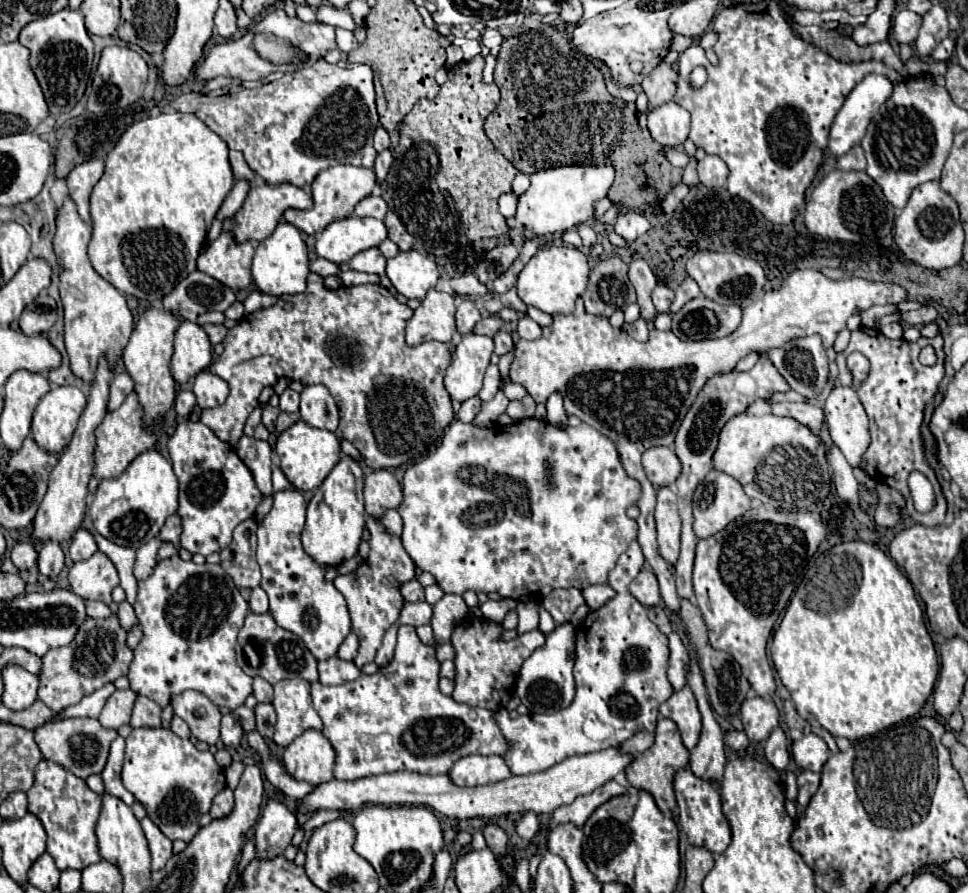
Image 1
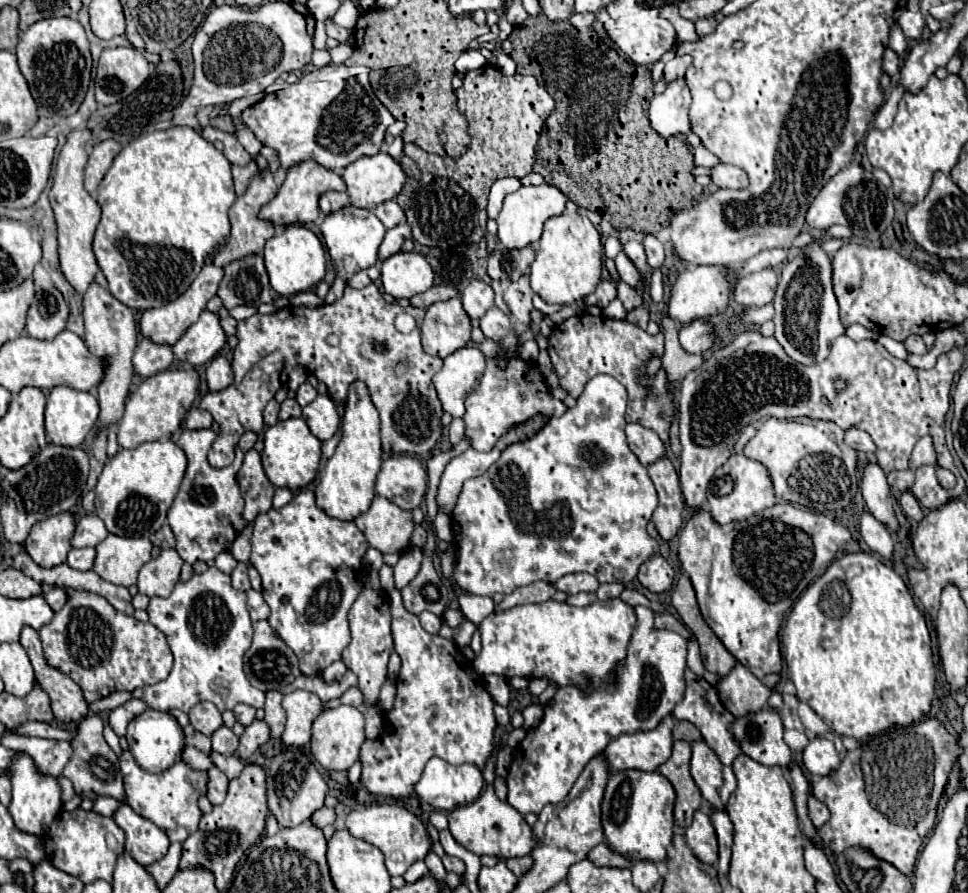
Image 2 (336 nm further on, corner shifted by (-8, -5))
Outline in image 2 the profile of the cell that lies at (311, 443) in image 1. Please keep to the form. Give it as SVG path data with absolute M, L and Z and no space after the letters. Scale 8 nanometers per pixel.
M288 418L278 420L274 426L266 428L264 432L264 450L262 450L262 466L268 476L268 480L278 488L288 488L292 492L298 492L300 488L308 486L320 464L320 440L310 434L310 428L306 426L304 418Z

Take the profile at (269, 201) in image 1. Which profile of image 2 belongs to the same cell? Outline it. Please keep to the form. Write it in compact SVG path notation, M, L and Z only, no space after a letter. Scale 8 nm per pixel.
M306 160L306 162L300 162L296 166L292 166L286 174L286 180L284 184L280 186L276 198L272 198L262 210L260 210L260 218L264 220L270 220L274 222L276 226L288 226L288 224L308 224L308 222L314 222L320 214L320 208L318 208L318 198L328 192L328 190L346 190L346 184L342 182L342 176L316 164L314 160Z

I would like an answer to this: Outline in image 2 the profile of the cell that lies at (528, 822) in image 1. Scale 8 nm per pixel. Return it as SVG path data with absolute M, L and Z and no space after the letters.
M636 606L636 616L638 624L628 646L626 664L616 670L616 688L596 690L588 696L582 696L574 686L560 688L544 706L542 722L514 750L506 786L508 804L520 814L538 814L546 804L562 802L590 758L602 752L608 742L626 732L656 728L682 700L688 642L678 632L654 630L654 612L650 608Z

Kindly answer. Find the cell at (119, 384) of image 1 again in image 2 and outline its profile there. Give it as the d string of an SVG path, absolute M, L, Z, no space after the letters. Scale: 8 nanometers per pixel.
M140 338L136 354L132 358L134 372L148 378L166 370L174 360L170 344L156 344L150 338Z

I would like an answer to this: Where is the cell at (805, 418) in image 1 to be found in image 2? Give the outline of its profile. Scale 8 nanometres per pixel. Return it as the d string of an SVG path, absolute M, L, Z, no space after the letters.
M850 428L846 430L846 444L858 452L874 452L876 450L876 444L872 442L870 434L858 430L858 428Z

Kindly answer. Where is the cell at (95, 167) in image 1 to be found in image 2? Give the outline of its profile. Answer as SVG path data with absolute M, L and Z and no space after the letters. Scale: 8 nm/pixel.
M106 140L106 142L98 142L90 154L88 166L86 166L86 176L84 176L84 186L86 190L92 194L98 184L102 182L104 174L108 172L112 160L116 158L116 154L120 152L120 144L114 140Z

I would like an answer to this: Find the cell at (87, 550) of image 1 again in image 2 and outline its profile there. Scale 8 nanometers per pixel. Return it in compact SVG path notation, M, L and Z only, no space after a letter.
M72 548L66 564L74 570L92 570L94 558L96 558L94 548Z

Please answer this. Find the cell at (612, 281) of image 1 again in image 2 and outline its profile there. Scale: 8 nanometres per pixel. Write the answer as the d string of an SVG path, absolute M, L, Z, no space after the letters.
M606 280L606 282L600 282L596 292L594 292L594 298L596 298L596 304L598 306L606 306L608 302L612 302L616 298L616 288L614 288L614 282L612 280Z

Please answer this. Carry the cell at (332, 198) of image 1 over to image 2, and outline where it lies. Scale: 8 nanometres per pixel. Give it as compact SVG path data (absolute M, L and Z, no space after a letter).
M378 152L374 156L358 158L356 162L346 166L342 178L344 178L344 182L348 186L348 190L344 194L326 192L326 194L320 196L320 210L324 214L336 212L336 210L340 210L340 206L346 206L346 204L352 204L352 206L358 206L358 208L366 208L366 210L374 210L378 204L396 198L400 194L402 186L408 180L408 176L404 174L402 166L394 158L390 158L390 154L386 154L386 152Z

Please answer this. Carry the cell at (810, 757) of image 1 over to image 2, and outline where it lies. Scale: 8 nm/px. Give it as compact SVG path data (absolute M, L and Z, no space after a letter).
M814 738L804 748L804 766L810 774L818 774L818 776L826 776L838 770L840 758L834 744L826 738Z

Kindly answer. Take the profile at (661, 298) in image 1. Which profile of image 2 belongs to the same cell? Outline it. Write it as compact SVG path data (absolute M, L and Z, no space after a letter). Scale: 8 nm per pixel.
M620 252L620 254L616 256L616 268L618 268L620 278L622 278L626 284L630 284L632 288L640 288L640 286L642 286L638 268L630 262L630 258L626 258L624 252Z

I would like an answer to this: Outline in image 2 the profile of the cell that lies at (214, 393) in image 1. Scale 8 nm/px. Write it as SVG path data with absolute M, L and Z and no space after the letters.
M216 356L210 366L206 368L206 382L212 392L224 390L234 382L234 372L230 366L230 360L226 356Z

